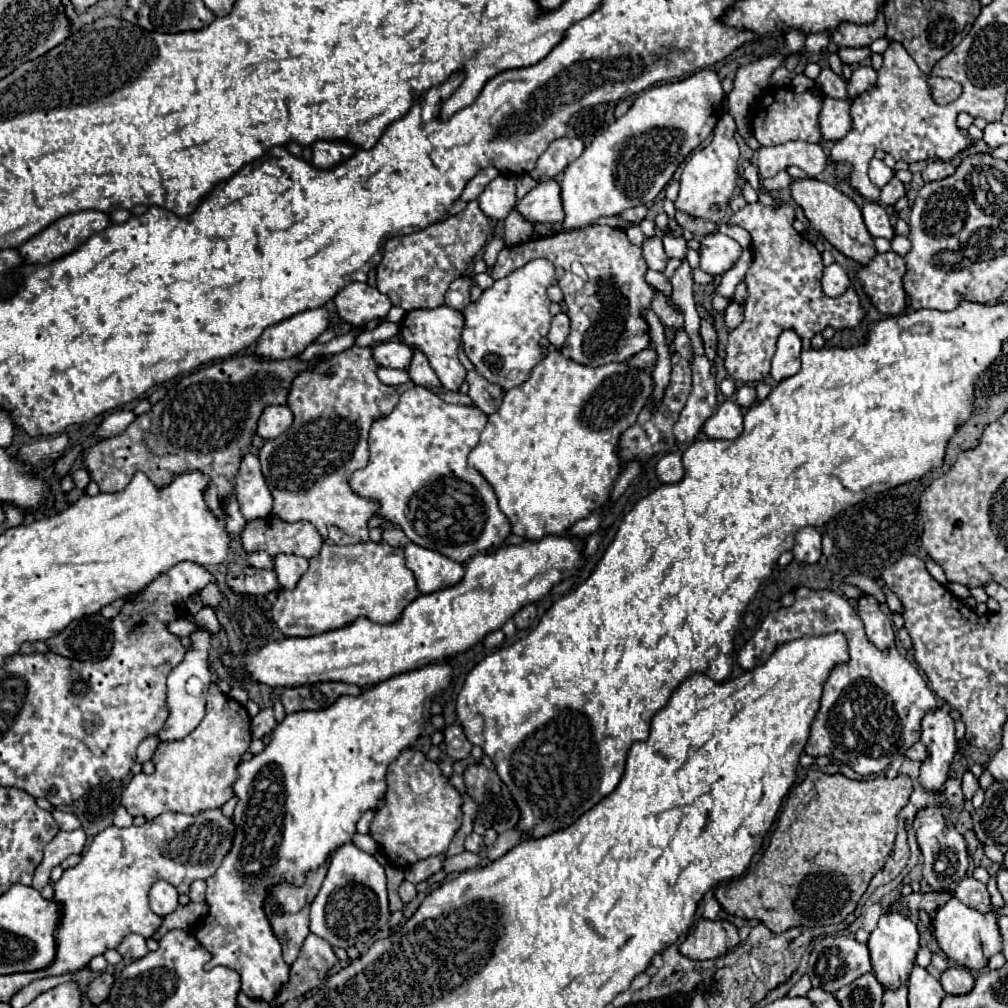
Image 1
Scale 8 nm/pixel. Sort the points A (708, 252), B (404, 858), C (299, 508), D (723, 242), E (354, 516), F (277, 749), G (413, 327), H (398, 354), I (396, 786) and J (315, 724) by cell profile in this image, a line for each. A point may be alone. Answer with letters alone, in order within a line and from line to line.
A D
B I
C E
F J
G
H

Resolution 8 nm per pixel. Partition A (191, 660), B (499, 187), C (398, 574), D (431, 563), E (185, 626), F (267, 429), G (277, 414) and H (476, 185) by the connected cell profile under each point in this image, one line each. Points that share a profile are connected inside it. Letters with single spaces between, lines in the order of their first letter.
A
B
C
D
E
F G
H

